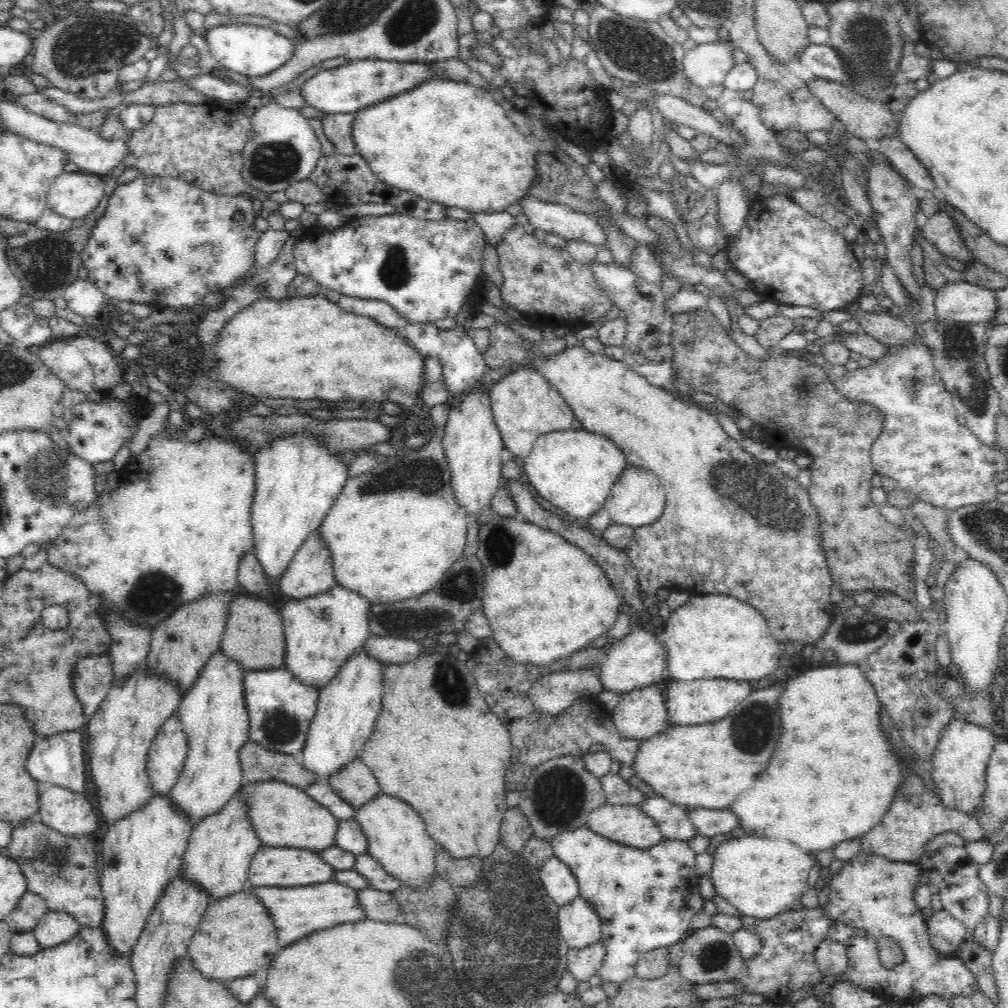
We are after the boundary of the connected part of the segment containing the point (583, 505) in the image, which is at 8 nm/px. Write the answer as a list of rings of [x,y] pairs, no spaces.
[[[572,428],[539,436],[522,462],[538,495],[565,512],[570,521],[582,524],[604,508],[613,484],[628,466],[624,453],[610,439]]]

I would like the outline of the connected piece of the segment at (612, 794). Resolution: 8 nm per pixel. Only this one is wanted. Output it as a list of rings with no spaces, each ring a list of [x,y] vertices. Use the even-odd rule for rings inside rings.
[[[607,773],[599,779],[608,805],[638,805],[649,794],[643,787],[624,781],[619,774]]]

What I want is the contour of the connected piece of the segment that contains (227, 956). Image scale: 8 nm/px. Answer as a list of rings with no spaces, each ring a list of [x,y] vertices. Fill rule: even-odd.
[[[248,886],[207,906],[193,934],[189,955],[194,966],[207,980],[226,982],[253,976],[258,968],[266,969],[278,950],[272,917]]]

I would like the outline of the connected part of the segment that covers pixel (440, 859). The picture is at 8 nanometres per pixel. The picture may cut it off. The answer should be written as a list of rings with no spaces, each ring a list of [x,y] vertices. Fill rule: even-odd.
[[[438,847],[435,854],[435,869],[443,879],[456,888],[466,887],[476,882],[480,872],[480,857],[454,858],[446,849]]]

